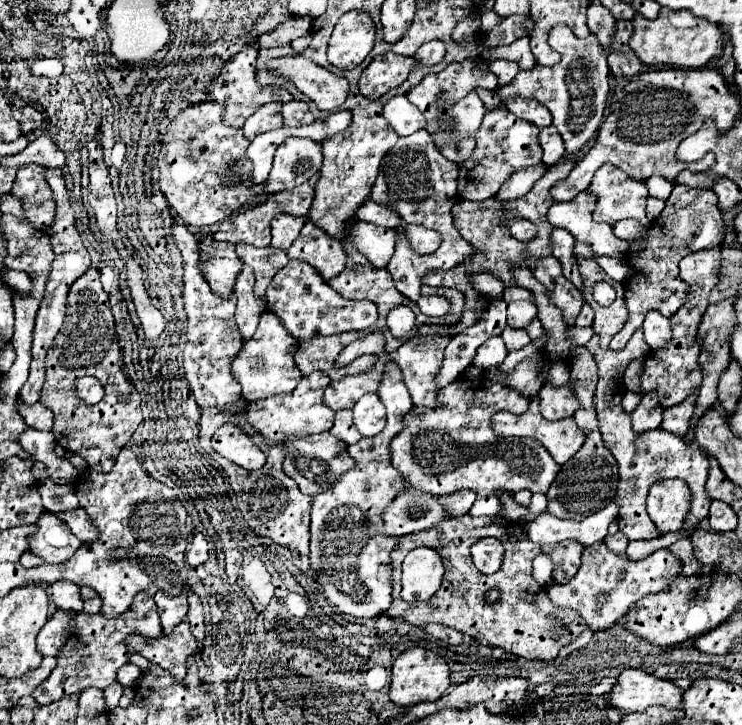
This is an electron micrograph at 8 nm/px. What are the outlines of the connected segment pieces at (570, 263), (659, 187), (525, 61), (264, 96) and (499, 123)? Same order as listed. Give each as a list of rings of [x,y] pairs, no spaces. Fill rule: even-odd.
[[[555,228],[553,234],[551,234],[551,242],[553,242],[553,256],[563,266],[563,276],[569,282],[573,282],[579,290],[583,290],[583,278],[581,278],[581,272],[577,270],[577,258],[573,254],[575,238],[567,230]]]
[[[659,174],[647,178],[645,184],[647,184],[647,188],[649,188],[649,196],[659,198],[659,200],[667,200],[669,194],[671,194],[671,190],[673,190],[673,186],[675,186],[673,182],[669,182],[667,178],[663,178],[663,176],[659,176]]]
[[[521,38],[519,42],[513,42],[509,46],[497,46],[489,48],[485,46],[481,52],[481,58],[491,62],[491,60],[513,60],[519,64],[521,70],[531,70],[535,66],[535,58],[529,48],[529,38]]]
[[[245,46],[243,50],[239,50],[221,70],[219,74],[211,80],[211,86],[207,90],[207,96],[213,100],[213,102],[221,102],[225,106],[225,114],[223,114],[223,120],[227,126],[233,126],[233,128],[243,128],[245,120],[257,112],[259,106],[263,104],[269,104],[269,102],[289,102],[293,100],[293,96],[285,90],[285,88],[279,88],[279,86],[269,86],[269,88],[263,88],[259,86],[255,80],[247,80],[247,74],[255,74],[255,60],[257,60],[257,48],[255,46]]]
[[[507,108],[489,110],[477,132],[477,148],[469,160],[459,164],[457,196],[461,200],[487,200],[497,194],[501,184],[517,170],[541,164],[539,128],[511,114]]]

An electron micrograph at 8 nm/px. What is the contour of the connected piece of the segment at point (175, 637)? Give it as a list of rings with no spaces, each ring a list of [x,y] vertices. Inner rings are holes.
[[[181,622],[171,636],[163,634],[163,638],[151,642],[135,634],[127,642],[149,662],[169,670],[177,680],[183,680],[187,676],[187,658],[199,652],[199,642],[193,638],[187,622]]]

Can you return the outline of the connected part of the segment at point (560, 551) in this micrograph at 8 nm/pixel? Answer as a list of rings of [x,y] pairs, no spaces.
[[[559,542],[558,544],[549,544],[541,546],[542,552],[547,552],[549,558],[553,560],[553,580],[557,584],[565,584],[573,578],[577,572],[577,566],[581,566],[581,546],[577,542]]]

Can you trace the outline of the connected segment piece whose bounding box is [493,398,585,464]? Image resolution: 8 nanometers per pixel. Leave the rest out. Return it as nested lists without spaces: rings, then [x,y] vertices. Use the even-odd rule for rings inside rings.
[[[533,398],[531,404],[529,404],[529,410],[519,414],[519,416],[509,414],[509,412],[497,412],[493,416],[493,430],[499,436],[529,436],[529,438],[539,440],[557,464],[565,464],[585,442],[585,434],[579,430],[579,426],[573,422],[573,418],[563,418],[563,420],[557,420],[557,422],[545,420],[539,412],[539,398]]]

